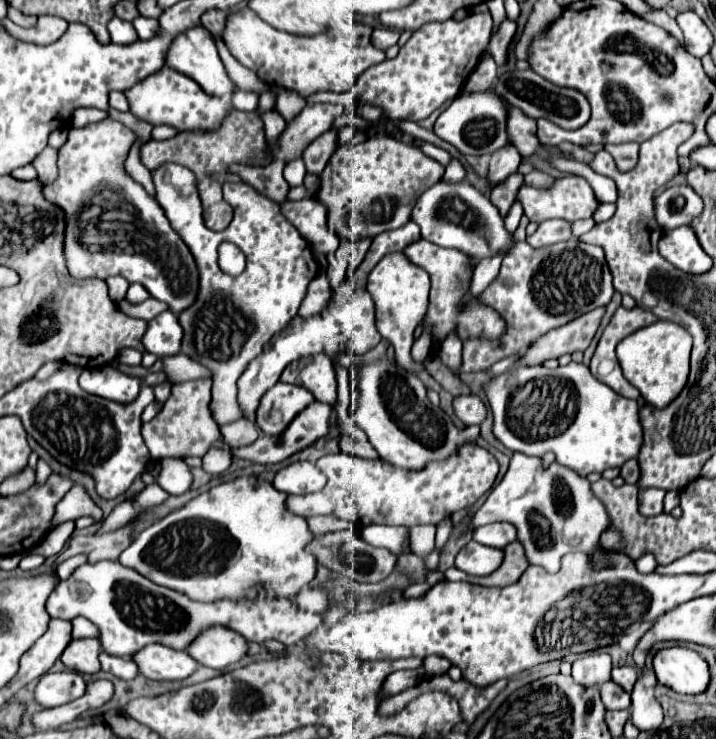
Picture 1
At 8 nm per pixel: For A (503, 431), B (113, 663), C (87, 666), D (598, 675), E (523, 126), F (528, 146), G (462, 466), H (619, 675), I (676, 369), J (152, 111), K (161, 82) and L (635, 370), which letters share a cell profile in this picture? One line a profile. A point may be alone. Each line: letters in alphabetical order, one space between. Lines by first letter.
A
B
C
D
E F
G
H
I L
J K

